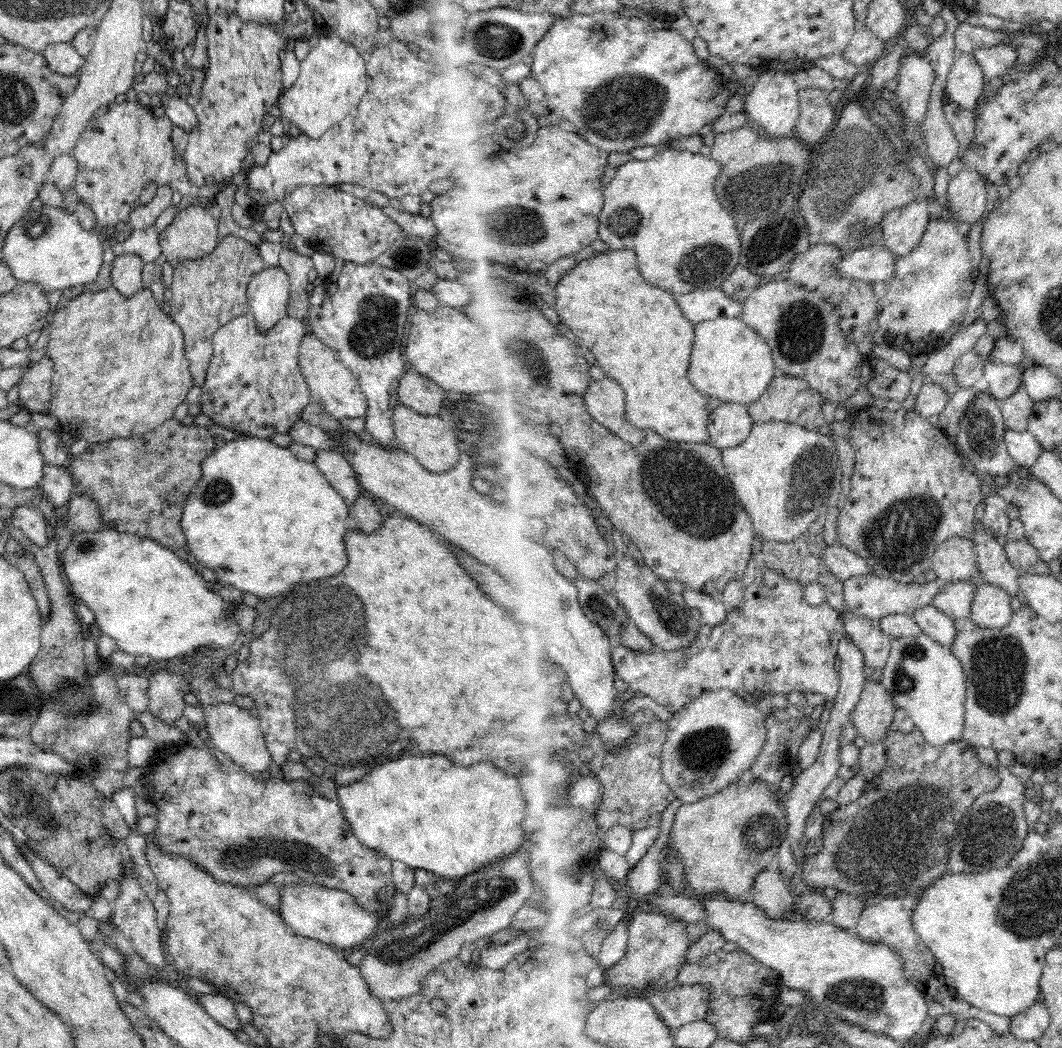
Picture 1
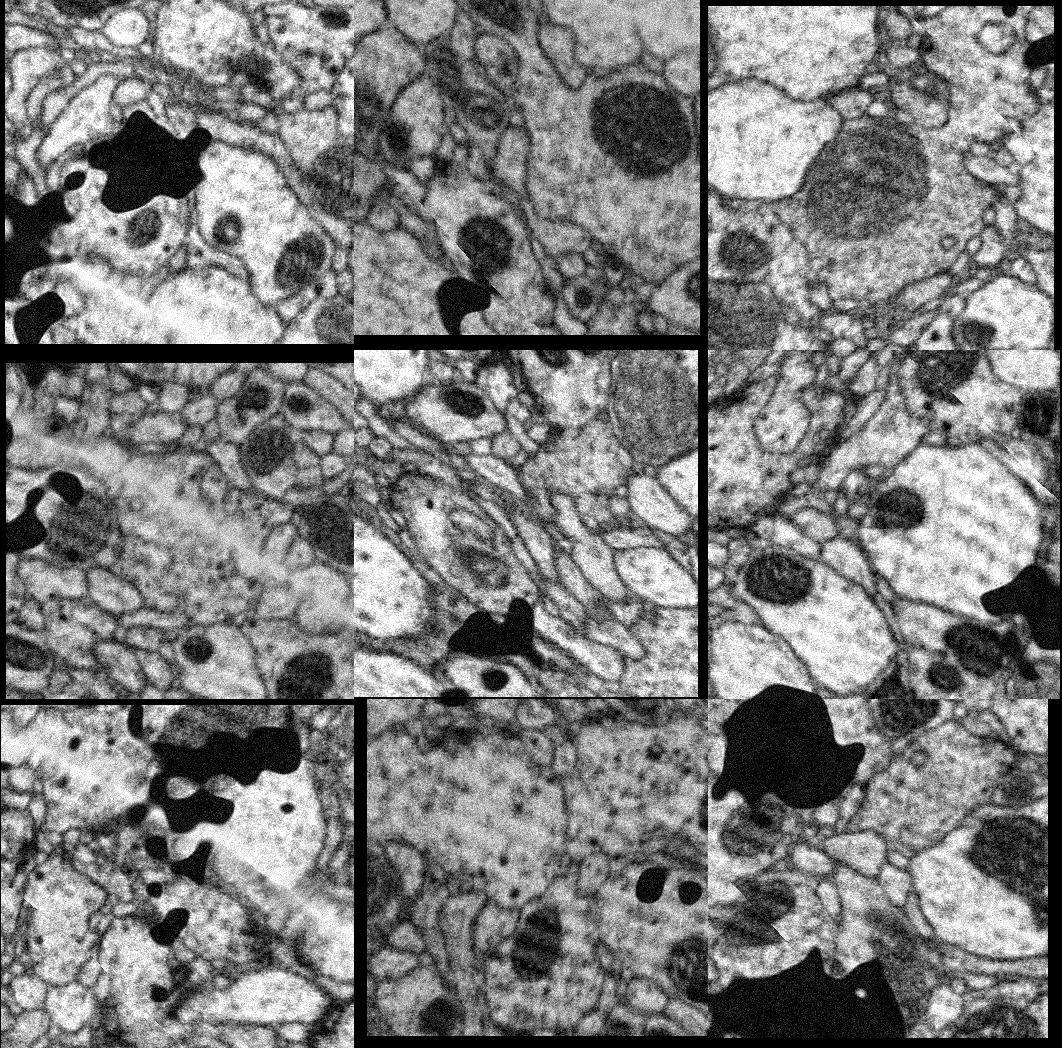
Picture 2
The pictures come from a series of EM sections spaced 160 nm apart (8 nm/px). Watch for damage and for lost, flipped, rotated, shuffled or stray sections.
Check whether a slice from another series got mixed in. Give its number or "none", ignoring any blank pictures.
none

